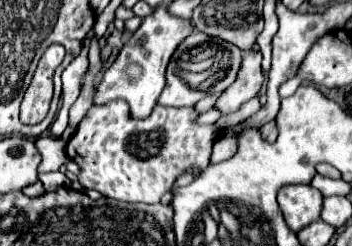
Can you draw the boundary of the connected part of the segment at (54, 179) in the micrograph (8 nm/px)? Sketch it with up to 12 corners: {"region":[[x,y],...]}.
{"region":[[62,171],[40,175],[46,191],[70,185]]}

